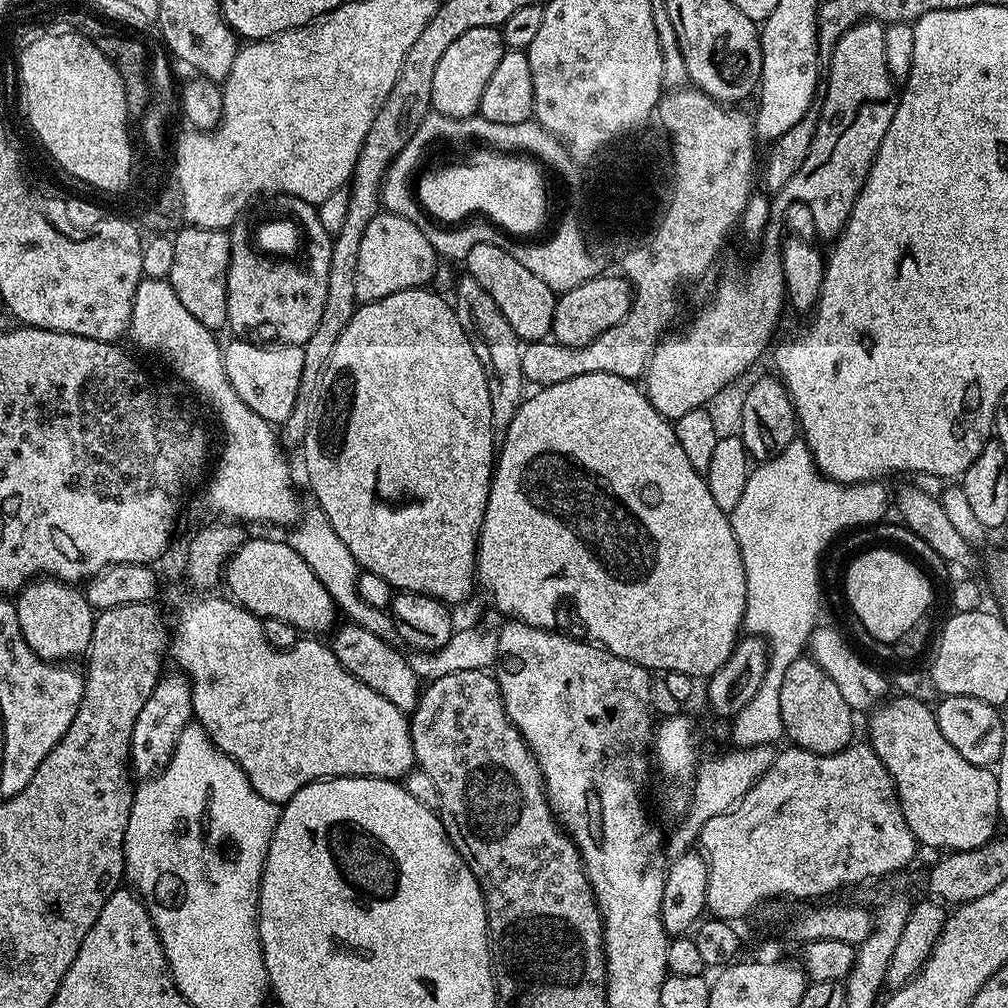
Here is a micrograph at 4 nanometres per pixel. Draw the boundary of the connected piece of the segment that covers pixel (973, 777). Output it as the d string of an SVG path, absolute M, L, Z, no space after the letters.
M904 695L895 699L881 703L867 717L866 740L894 782L906 826L910 826L917 845L969 852L989 844L997 835L1000 818L995 771L966 762L938 730L936 713L927 703Z

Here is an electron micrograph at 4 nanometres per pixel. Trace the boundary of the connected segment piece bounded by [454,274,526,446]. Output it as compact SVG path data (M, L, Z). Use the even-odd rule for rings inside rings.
M461 276L461 280L456 280L454 284L456 317L458 322L462 322L462 330L466 330L466 338L470 338L470 346L474 346L474 354L478 354L478 362L482 362L482 370L486 374L486 390L490 390L492 443L499 446L504 441L510 422L514 422L514 414L518 414L520 404L526 398L526 381L522 374L522 341L514 334L510 322L506 322L502 310L498 310L494 298L490 298L490 294L478 286L473 276Z

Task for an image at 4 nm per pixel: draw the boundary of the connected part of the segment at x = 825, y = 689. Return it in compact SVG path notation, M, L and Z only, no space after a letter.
M810 658L790 662L786 678L782 678L782 726L784 736L795 747L814 754L834 754L853 743L852 716L854 709L842 698L830 674Z

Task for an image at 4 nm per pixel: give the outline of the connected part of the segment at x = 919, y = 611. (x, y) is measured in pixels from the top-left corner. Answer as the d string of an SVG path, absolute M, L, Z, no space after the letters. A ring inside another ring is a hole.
M868 548L853 555L847 561L843 569L842 587L847 607L850 612L852 608L857 622L878 643L892 646L898 638L902 638L902 634L906 634L906 630L910 630L910 626L914 626L914 622L925 619L929 615L927 612L932 604L932 584L928 579L930 576L925 569L897 552L895 548Z

